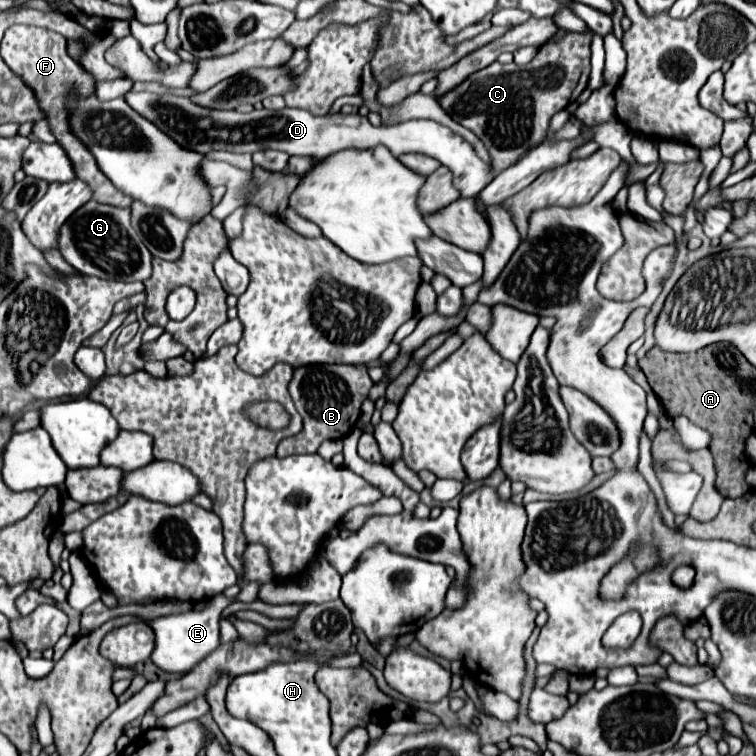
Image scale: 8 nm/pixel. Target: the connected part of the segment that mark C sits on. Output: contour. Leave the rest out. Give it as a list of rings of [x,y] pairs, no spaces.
[[[566,33],[558,43],[544,43],[528,65],[502,65],[494,61],[486,69],[472,73],[438,101],[456,123],[470,129],[484,143],[494,173],[500,173],[548,135],[550,117],[576,101],[588,85],[588,75],[590,35]]]

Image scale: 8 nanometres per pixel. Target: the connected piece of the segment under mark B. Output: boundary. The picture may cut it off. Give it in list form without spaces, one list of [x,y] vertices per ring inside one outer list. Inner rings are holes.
[[[300,365],[290,381],[290,395],[298,413],[304,417],[304,429],[294,437],[282,439],[276,455],[288,457],[294,453],[316,453],[322,441],[346,437],[346,433],[350,433],[350,429],[354,429],[358,421],[360,405],[372,385],[374,381],[370,379],[368,369],[364,365]]]

